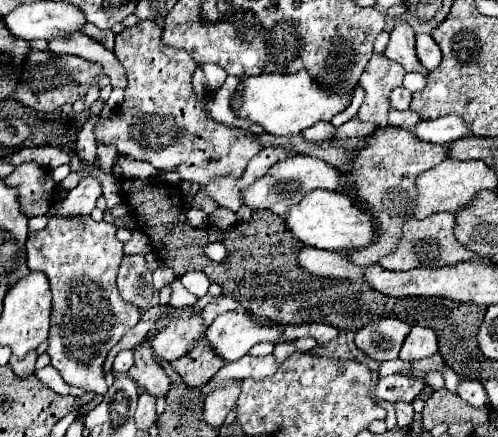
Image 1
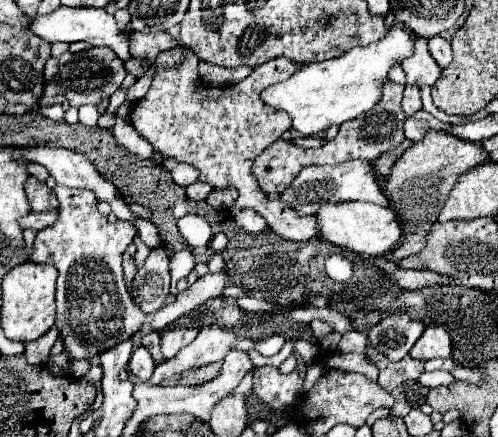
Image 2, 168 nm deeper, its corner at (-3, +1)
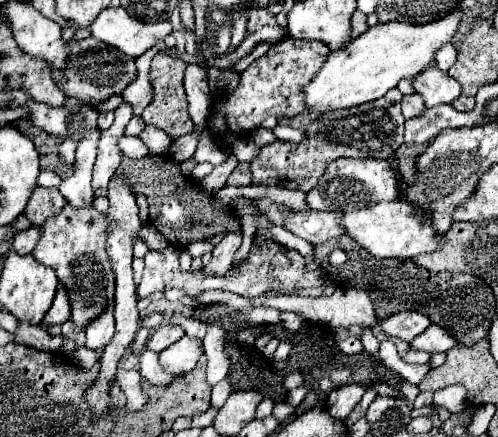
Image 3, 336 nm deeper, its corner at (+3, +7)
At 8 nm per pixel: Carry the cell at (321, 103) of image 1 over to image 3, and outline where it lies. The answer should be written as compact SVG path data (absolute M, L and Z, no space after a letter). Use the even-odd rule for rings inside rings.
M462 8L444 16L442 20L428 24L406 24L406 22L386 22L368 28L364 34L354 38L344 50L332 52L320 72L304 86L306 106L318 114L328 110L352 108L364 102L378 100L388 90L396 88L404 78L416 78L428 66L436 64L436 50L442 44L452 44L456 30L462 20Z

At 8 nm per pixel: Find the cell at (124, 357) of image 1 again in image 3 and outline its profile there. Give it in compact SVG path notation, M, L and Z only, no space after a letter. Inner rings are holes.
M146 350L142 356L140 356L140 374L154 386L166 386L166 384L172 384L174 376L164 372L158 364L158 356L150 350Z

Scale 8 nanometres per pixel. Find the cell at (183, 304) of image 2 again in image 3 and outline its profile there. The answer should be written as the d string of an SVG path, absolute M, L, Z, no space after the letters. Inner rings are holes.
M228 232L224 236L224 240L214 248L212 262L208 266L204 266L204 272L206 274L218 274L218 276L226 274L228 268L232 266L234 254L240 248L240 244L242 244L242 234L240 232Z

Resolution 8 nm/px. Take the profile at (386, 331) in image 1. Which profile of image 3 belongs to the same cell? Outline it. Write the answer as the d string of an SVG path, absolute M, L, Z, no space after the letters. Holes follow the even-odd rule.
M414 310L398 312L398 314L382 320L382 328L384 328L386 336L396 336L406 342L410 342L414 336L422 334L428 326L430 326L428 316L414 312Z

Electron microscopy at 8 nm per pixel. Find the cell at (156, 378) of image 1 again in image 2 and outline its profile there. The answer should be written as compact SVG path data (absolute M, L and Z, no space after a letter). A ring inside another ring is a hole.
M151 331L142 338L142 345L150 350L150 354L152 354L152 358L154 358L154 362L156 362L156 364L160 364L160 362L162 362L160 337L160 332Z

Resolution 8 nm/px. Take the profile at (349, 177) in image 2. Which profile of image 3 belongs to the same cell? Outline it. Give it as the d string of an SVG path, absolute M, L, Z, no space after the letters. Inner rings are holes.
M340 158L334 164L328 164L320 184L308 192L308 204L314 210L330 212L350 212L356 208L366 208L368 204L378 204L382 200L396 200L400 196L396 170L386 160L350 160Z

